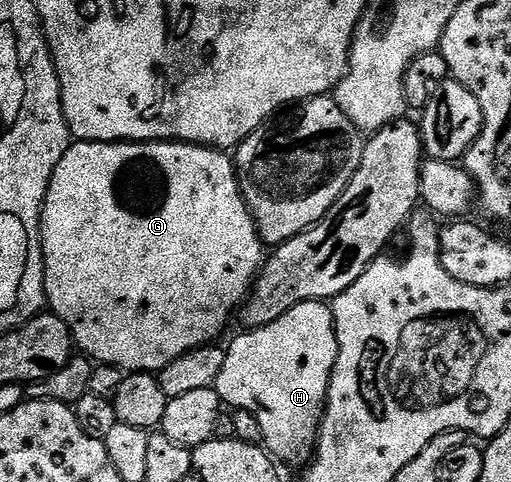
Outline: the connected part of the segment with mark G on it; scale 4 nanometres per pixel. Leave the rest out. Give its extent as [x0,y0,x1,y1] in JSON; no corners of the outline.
[40,140,266,374]

